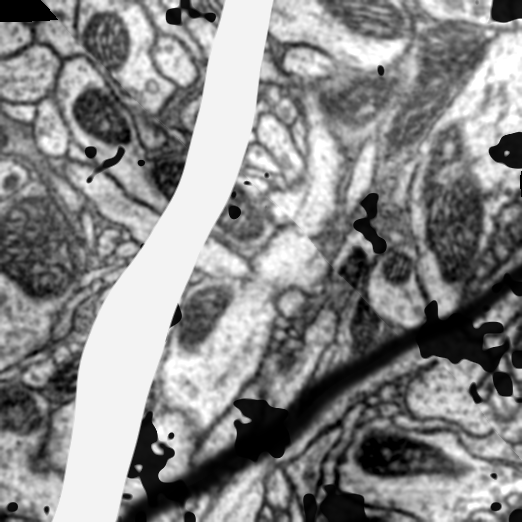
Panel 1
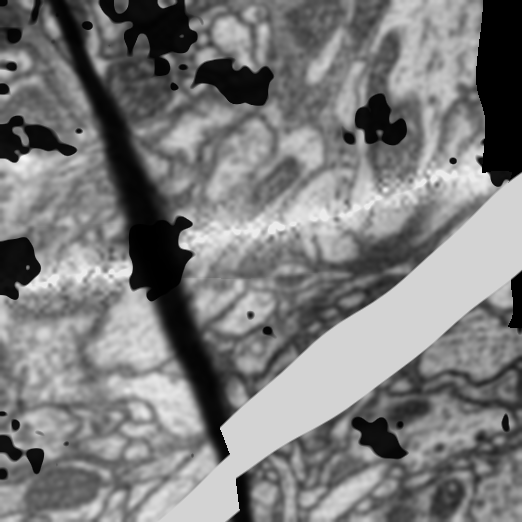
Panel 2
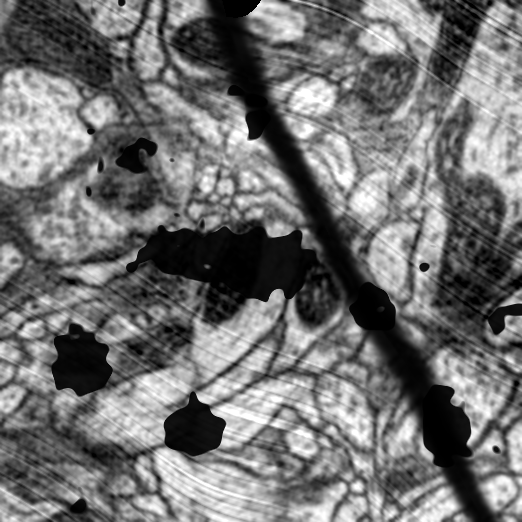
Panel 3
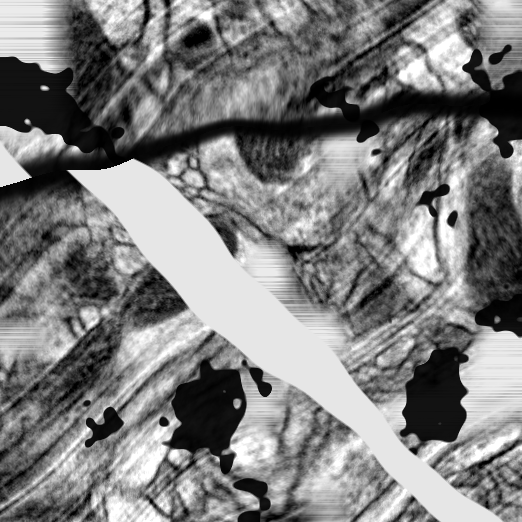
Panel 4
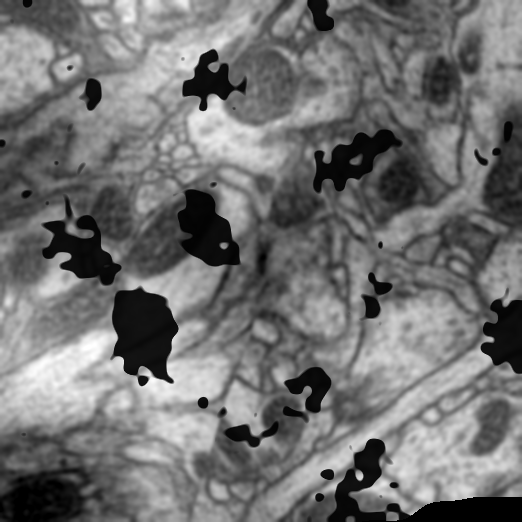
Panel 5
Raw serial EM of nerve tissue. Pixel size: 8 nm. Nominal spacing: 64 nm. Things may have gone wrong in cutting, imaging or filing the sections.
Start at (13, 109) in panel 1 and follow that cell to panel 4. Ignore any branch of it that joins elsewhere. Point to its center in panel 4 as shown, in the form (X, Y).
(129, 55)

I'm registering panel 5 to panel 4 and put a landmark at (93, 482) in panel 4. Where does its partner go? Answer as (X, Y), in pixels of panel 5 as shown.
(106, 400)

